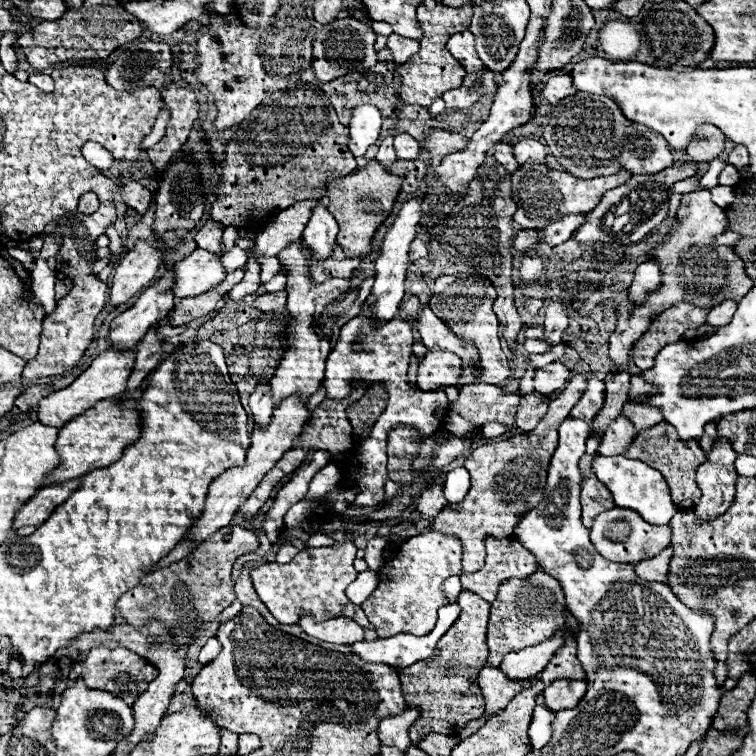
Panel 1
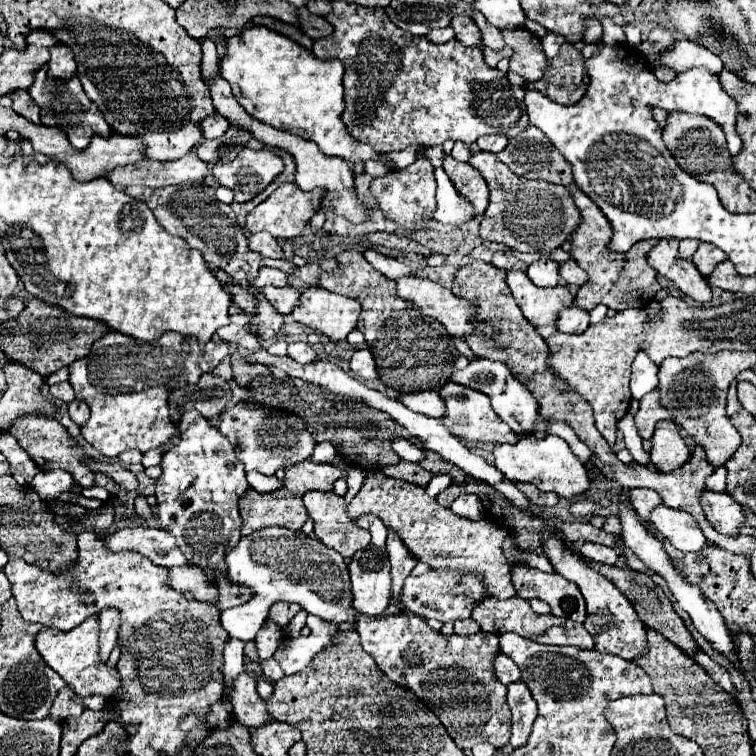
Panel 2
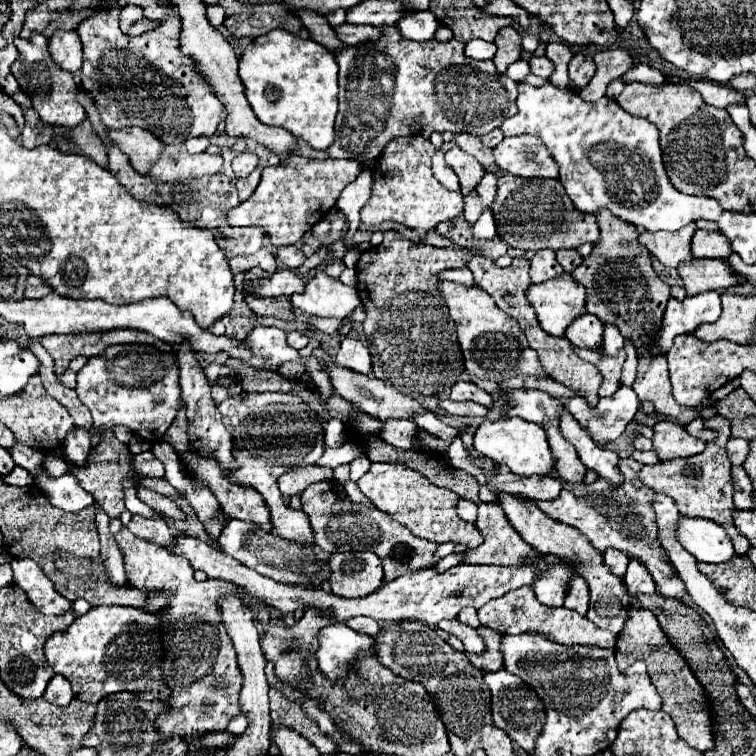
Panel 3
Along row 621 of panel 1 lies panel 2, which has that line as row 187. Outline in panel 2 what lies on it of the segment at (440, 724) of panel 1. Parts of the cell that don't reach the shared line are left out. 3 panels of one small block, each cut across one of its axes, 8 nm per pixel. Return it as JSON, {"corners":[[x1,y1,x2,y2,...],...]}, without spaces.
{"corners":[[446,154,444,158,444,170,458,192,474,204,474,214,484,214,484,210,488,208,488,184,484,182,482,174,470,164,454,160,450,154]]}

